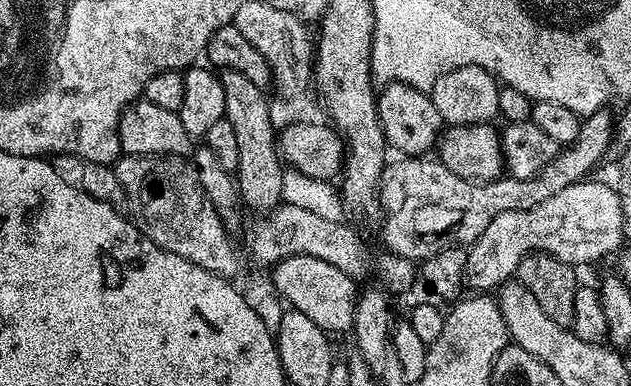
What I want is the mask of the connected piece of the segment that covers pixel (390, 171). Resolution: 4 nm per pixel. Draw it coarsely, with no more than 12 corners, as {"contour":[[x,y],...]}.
{"contour":[[615,119],[535,177],[465,180],[431,157],[388,162],[378,187],[390,254],[419,263],[467,247],[499,213],[532,209],[589,170]]}

